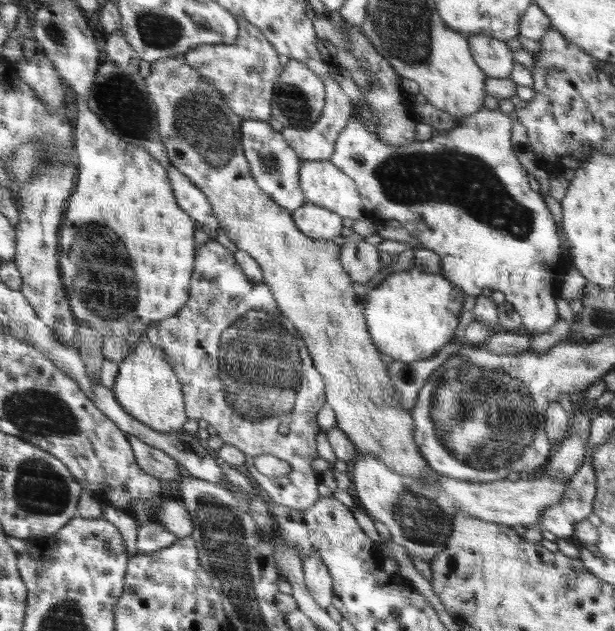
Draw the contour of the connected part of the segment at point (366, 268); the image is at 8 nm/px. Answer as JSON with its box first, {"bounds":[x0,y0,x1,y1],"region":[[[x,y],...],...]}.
{"bounds":[339,240,381,285],"region":[[[364,240],[346,241],[339,247],[339,259],[354,283],[365,285],[381,270],[377,247]]]}

